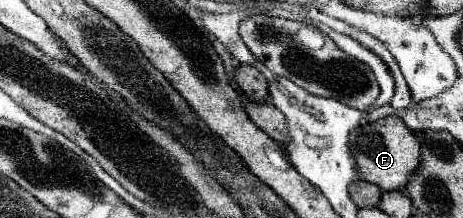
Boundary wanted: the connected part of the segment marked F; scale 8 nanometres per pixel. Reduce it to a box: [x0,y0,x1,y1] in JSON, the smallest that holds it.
[350,116,420,192]

